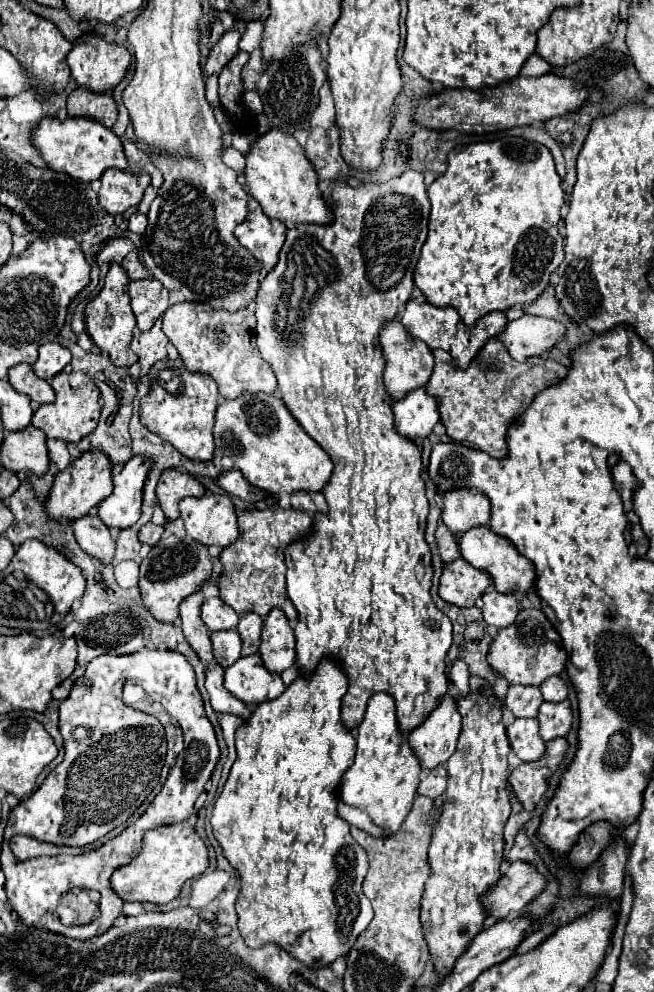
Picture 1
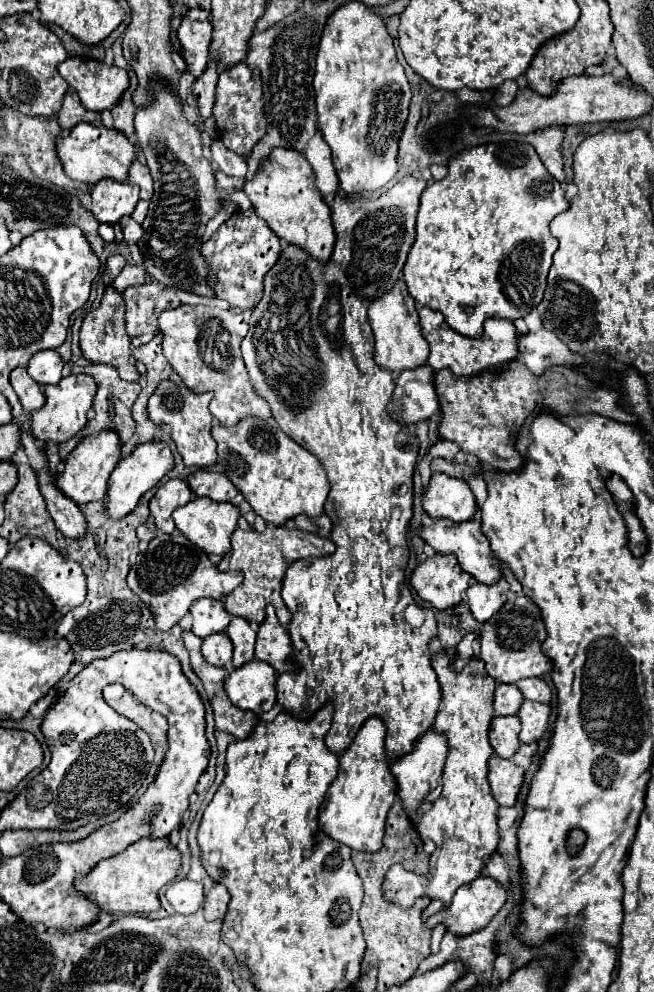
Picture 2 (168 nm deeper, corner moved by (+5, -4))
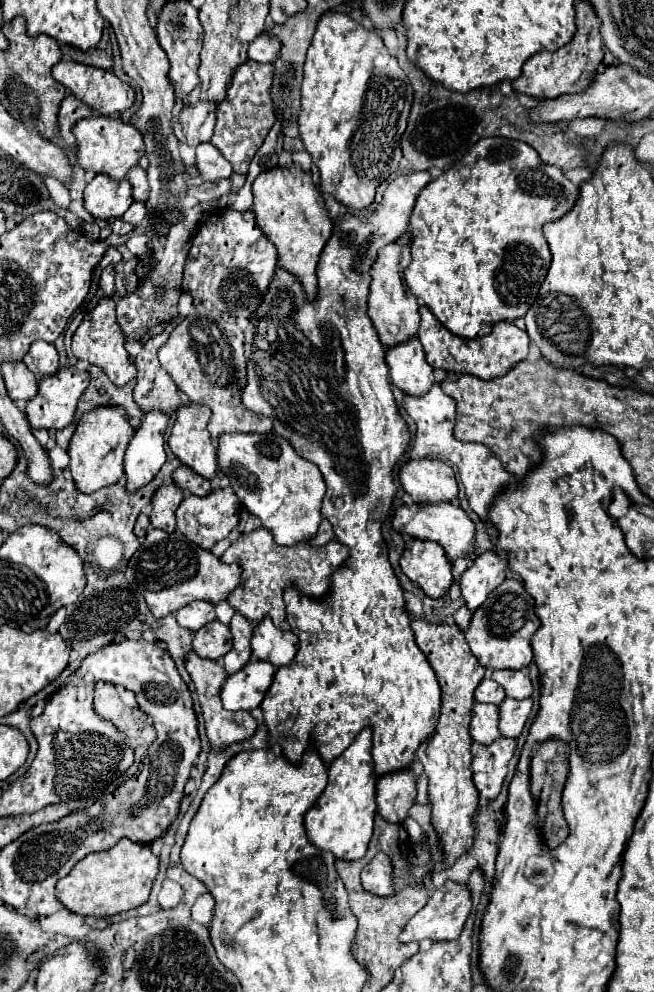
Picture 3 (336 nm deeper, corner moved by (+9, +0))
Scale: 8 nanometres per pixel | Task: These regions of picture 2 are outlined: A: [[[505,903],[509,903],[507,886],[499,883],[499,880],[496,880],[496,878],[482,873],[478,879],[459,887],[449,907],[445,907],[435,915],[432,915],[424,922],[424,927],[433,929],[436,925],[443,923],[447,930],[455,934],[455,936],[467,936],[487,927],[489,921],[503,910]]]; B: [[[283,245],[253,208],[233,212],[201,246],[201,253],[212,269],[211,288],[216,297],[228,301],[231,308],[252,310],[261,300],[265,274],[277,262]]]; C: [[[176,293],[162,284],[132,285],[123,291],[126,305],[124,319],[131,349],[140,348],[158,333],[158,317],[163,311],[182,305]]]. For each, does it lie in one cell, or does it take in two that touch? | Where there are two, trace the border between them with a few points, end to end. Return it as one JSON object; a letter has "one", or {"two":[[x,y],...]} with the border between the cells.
{"A":"one","B":"one","C":"one"}

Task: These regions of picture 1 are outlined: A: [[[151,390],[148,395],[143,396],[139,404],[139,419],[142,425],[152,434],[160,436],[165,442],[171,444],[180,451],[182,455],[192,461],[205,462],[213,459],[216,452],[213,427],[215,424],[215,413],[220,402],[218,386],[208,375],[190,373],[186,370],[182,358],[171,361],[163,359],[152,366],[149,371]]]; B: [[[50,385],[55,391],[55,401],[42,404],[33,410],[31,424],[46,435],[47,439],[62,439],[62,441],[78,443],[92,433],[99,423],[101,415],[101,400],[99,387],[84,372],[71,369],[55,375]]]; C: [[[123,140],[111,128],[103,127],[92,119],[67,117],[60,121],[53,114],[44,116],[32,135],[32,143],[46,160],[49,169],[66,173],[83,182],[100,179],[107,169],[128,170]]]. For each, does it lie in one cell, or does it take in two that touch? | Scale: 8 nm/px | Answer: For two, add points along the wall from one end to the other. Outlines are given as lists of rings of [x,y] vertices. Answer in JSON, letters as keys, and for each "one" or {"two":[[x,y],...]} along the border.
{"A":"one","B":"one","C":"one"}

